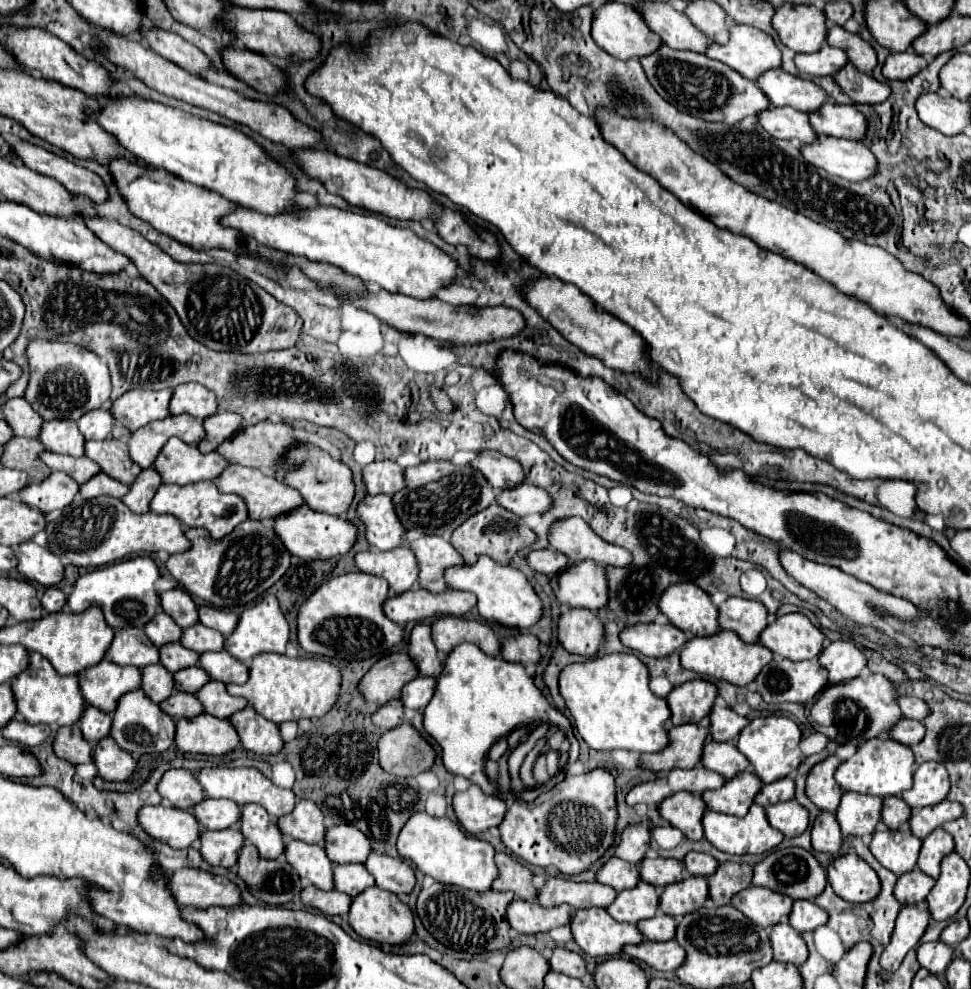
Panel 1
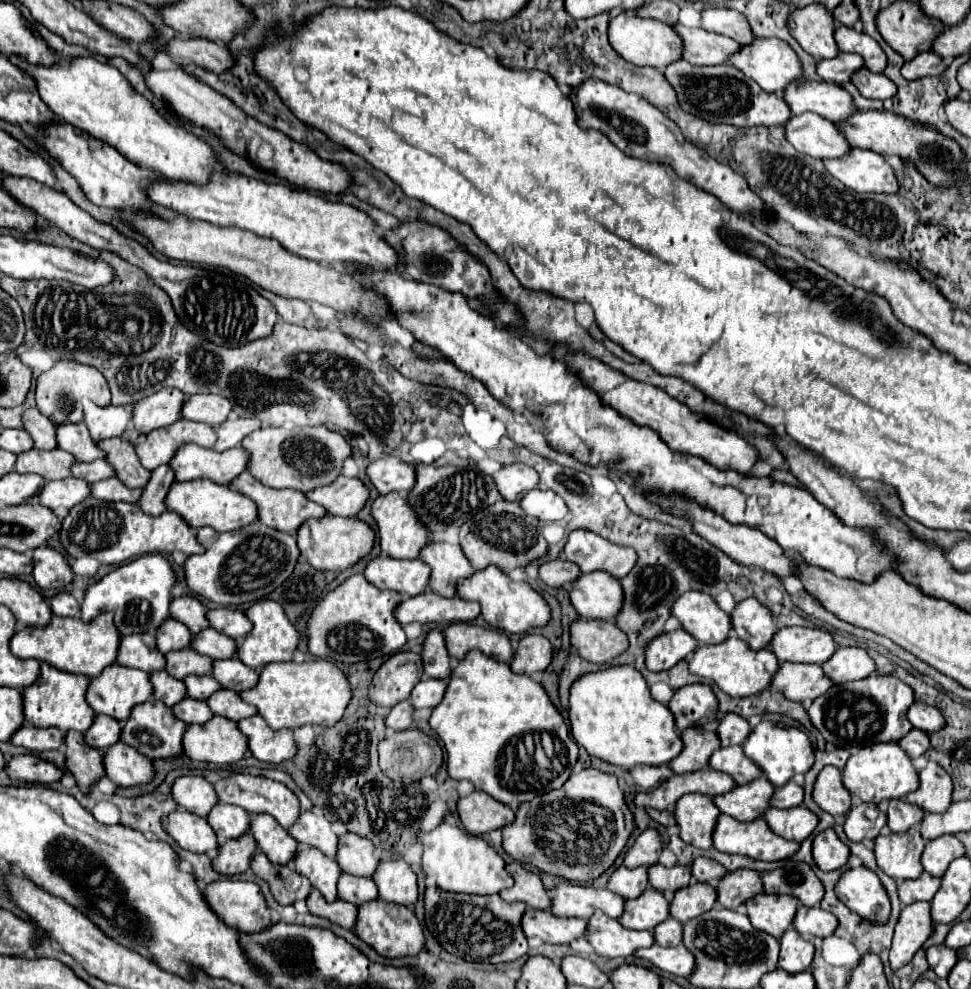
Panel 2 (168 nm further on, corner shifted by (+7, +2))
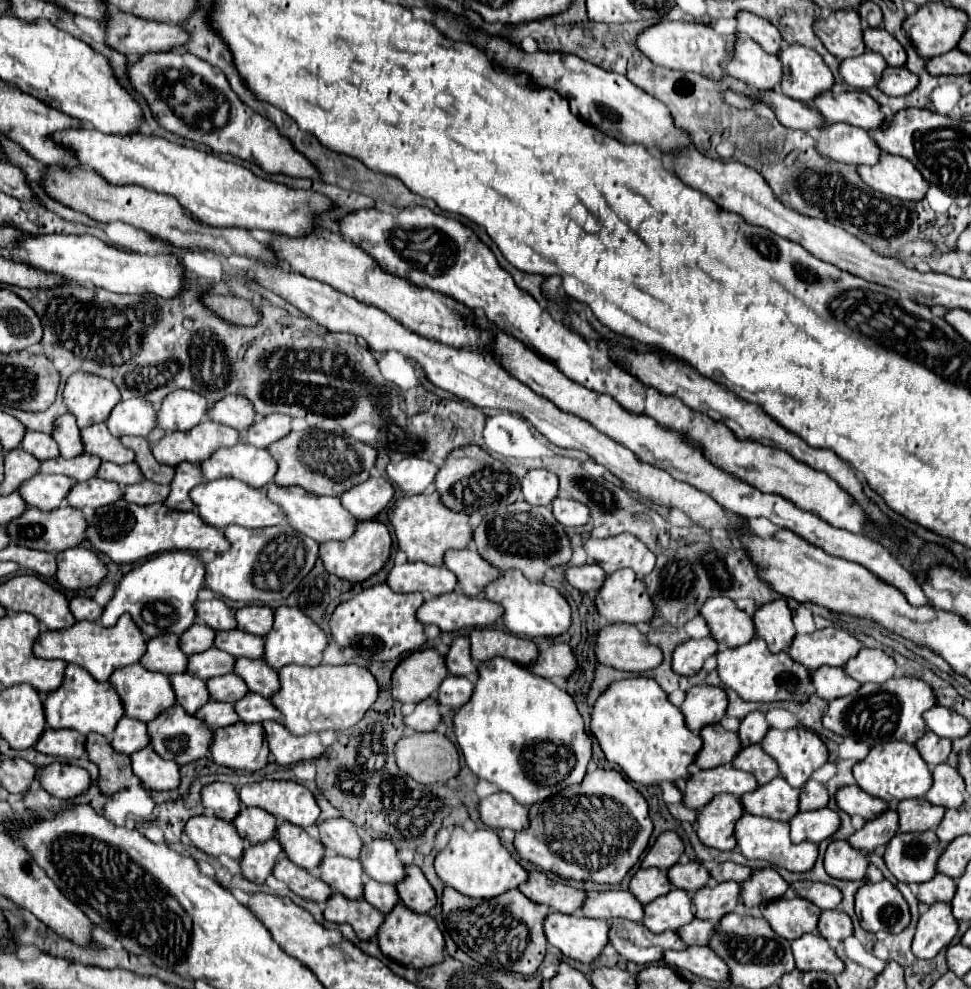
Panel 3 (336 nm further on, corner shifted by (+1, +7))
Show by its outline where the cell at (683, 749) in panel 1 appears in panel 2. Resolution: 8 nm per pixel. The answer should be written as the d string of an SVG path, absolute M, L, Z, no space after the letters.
M699 726L685 728L685 732L681 734L681 740L683 740L681 754L677 758L669 760L669 764L665 764L675 774L695 772L695 770L705 768L709 764L711 754L721 746L715 732L703 730Z

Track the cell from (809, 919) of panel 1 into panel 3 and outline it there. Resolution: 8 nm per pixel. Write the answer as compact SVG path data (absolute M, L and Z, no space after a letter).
M823 911L819 919L819 935L829 941L845 941L853 935L853 923L847 913Z

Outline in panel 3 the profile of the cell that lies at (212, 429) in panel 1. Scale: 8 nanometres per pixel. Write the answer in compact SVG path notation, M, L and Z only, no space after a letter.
M269 415L261 421L257 421L249 429L247 441L255 447L267 447L275 443L277 439L283 439L283 435L291 433L291 417L287 415Z

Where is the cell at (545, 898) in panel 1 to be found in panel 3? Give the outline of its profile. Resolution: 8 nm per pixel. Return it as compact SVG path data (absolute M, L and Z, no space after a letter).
M605 891L589 895L581 913L591 919L629 919L641 921L643 919L643 905L629 893L629 891Z

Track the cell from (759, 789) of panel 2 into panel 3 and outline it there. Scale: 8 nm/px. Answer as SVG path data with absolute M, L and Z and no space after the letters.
M775 777L767 785L743 795L741 803L751 815L789 821L799 813L799 789L793 789L783 777Z

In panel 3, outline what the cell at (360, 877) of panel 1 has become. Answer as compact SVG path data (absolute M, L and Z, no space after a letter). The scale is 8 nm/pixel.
M367 879L363 897L385 915L387 915L387 911L391 911L391 907L401 903L395 885L381 885L381 883L375 883L373 879Z

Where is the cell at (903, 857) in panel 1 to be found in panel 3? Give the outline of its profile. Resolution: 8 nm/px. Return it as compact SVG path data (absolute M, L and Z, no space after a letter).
M935 829L923 831L923 833L897 833L885 849L885 863L887 869L903 883L925 883L937 875L937 861L939 855L945 851L945 847L939 843Z

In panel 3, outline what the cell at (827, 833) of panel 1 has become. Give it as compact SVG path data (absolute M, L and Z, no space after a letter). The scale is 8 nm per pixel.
M831 841L825 853L825 871L835 879L865 881L869 859L851 849L847 841Z

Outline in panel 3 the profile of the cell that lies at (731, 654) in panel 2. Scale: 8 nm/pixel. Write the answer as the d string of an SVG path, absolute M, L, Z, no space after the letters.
M755 637L751 643L735 647L735 649L721 649L717 653L717 671L721 681L737 691L743 701L797 701L805 703L813 693L811 687L811 671L799 663L795 663L787 653L771 653L767 643Z

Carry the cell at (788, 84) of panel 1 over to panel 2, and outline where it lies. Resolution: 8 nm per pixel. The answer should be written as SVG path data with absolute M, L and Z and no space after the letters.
M801 78L785 88L783 98L793 114L815 112L835 124L853 112L851 96L841 86L831 82L811 82Z

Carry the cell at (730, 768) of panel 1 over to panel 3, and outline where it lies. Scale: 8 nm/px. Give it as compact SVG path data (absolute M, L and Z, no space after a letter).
M759 745L741 749L733 761L733 767L753 773L755 779L759 781L759 785L765 785L779 775L779 767L777 767L775 759L771 759L771 755L767 755Z

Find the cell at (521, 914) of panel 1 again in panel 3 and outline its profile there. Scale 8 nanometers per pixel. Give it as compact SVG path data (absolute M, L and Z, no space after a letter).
M549 913L545 919L545 935L565 957L579 963L595 963L603 947L609 943L609 923L581 915Z

